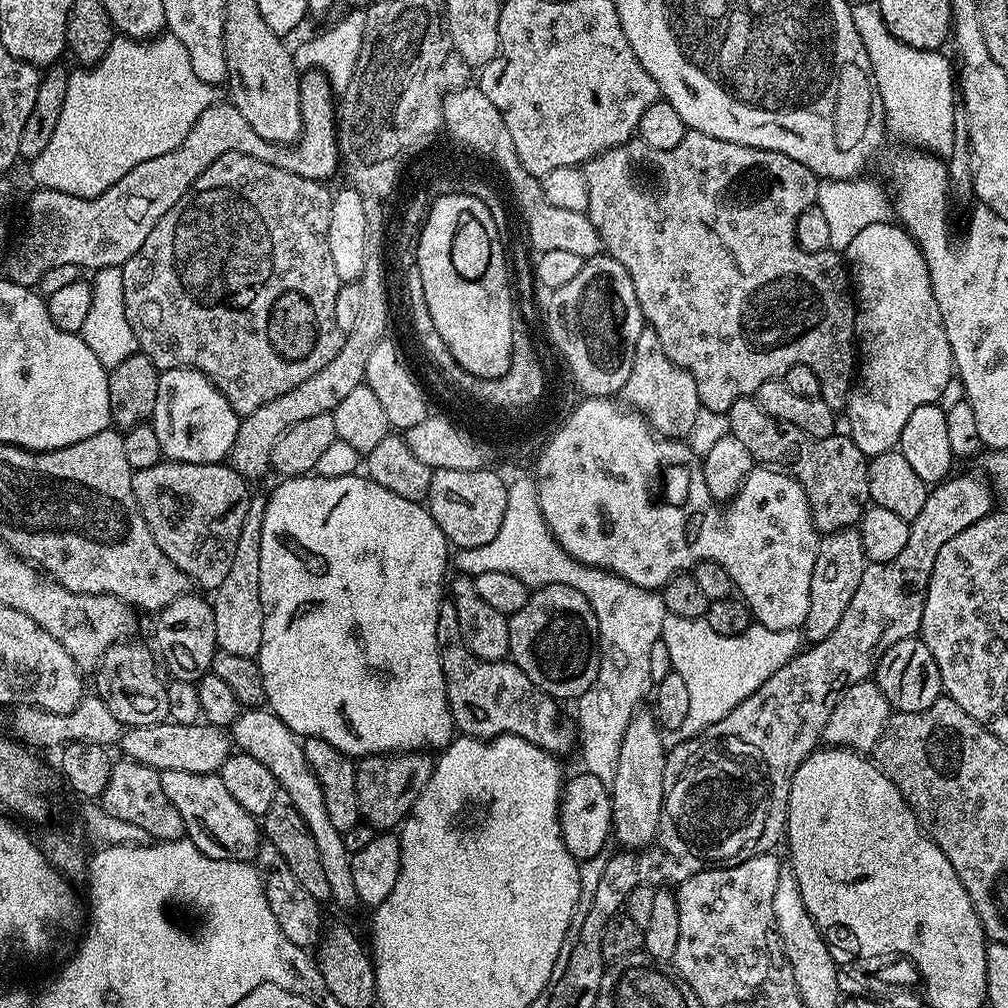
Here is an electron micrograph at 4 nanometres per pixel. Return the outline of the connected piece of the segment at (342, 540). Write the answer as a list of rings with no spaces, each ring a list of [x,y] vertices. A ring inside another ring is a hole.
[[[309,474],[309,475],[306,475],[306,476],[290,476],[290,477],[287,477],[287,478],[284,478],[284,479],[281,479],[281,480],[280,480],[280,481],[279,481],[279,482],[280,482],[280,483],[281,483],[281,484],[280,484],[280,485],[278,485],[278,486],[277,486],[277,488],[276,488],[276,489],[274,489],[274,490],[273,490],[273,492],[272,492],[272,493],[270,493],[270,494],[269,494],[269,493],[267,493],[267,496],[266,496],[266,501],[265,501],[265,504],[264,504],[264,517],[263,517],[263,518],[262,518],[262,558],[258,558],[258,582],[259,582],[259,583],[260,583],[260,597],[261,597],[261,598],[262,598],[262,614],[263,614],[263,615],[264,615],[264,617],[263,617],[263,618],[262,618],[262,646],[261,646],[261,647],[260,647],[260,655],[259,655],[259,657],[258,657],[258,663],[259,663],[259,666],[260,666],[260,669],[261,669],[261,670],[262,670],[262,682],[263,682],[263,683],[264,683],[264,685],[265,685],[265,686],[266,686],[266,704],[267,704],[267,707],[268,707],[268,708],[269,708],[269,709],[270,709],[270,710],[271,710],[271,712],[272,712],[272,713],[273,713],[273,714],[275,714],[275,716],[277,716],[277,717],[278,717],[278,718],[282,718],[282,722],[283,722],[283,723],[284,723],[284,724],[285,724],[285,725],[286,725],[286,727],[287,727],[287,728],[289,728],[289,729],[290,729],[290,730],[291,730],[291,731],[292,731],[292,732],[295,732],[295,733],[296,733],[296,735],[297,735],[297,736],[299,736],[299,737],[301,737],[301,738],[303,738],[303,737],[305,737],[305,736],[313,736],[313,737],[314,737],[314,738],[326,738],[326,742],[330,742],[330,746],[335,746],[335,747],[337,747],[337,749],[338,749],[338,750],[342,750],[342,754],[346,754],[346,755],[347,755],[347,756],[350,756],[350,757],[353,757],[353,758],[363,758],[363,757],[366,757],[366,756],[378,756],[378,755],[381,755],[381,754],[387,754],[387,753],[389,753],[389,752],[418,752],[418,751],[421,751],[421,750],[424,750],[424,749],[428,749],[428,750],[433,750],[433,749],[432,749],[432,748],[436,748],[436,749],[435,749],[435,750],[443,750],[443,749],[445,749],[445,748],[447,748],[447,747],[448,747],[448,745],[449,745],[449,744],[451,744],[451,743],[452,743],[452,741],[453,741],[453,739],[454,739],[454,725],[453,725],[453,722],[452,722],[452,711],[450,711],[450,710],[449,710],[449,708],[448,708],[448,695],[447,695],[447,694],[446,694],[446,682],[445,682],[445,681],[444,681],[444,679],[443,679],[443,678],[442,678],[442,662],[441,662],[441,661],[440,661],[440,659],[439,659],[439,658],[438,658],[438,610],[439,610],[439,609],[440,609],[440,602],[441,602],[441,600],[443,600],[443,599],[445,599],[445,596],[446,596],[446,580],[445,580],[445,584],[444,584],[444,575],[446,575],[446,574],[447,574],[447,572],[448,572],[448,568],[449,568],[449,572],[450,572],[450,545],[449,545],[449,542],[448,542],[448,540],[447,540],[447,539],[446,539],[446,537],[444,537],[444,535],[443,535],[443,534],[442,534],[442,530],[441,530],[441,529],[440,529],[440,527],[439,527],[439,526],[438,526],[438,522],[434,522],[434,518],[433,518],[433,517],[432,517],[432,516],[431,516],[431,514],[430,514],[430,513],[429,513],[429,512],[428,512],[428,510],[427,510],[427,507],[425,507],[425,505],[424,505],[424,504],[415,504],[415,503],[414,503],[414,502],[406,502],[406,498],[398,498],[398,494],[390,494],[390,490],[386,490],[386,486],[378,486],[378,482],[374,482],[374,481],[373,481],[373,480],[370,480],[370,479],[368,479],[368,477],[367,477],[367,475],[364,475],[364,474],[353,474],[353,475],[350,475],[350,476],[343,476],[343,477],[342,477],[342,478],[322,478],[322,477],[321,477],[321,476],[317,476],[317,475],[315,475],[315,474]]]

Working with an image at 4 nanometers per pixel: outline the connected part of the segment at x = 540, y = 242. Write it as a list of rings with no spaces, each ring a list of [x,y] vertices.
[[[465,86],[457,88],[455,92],[449,92],[444,98],[442,107],[443,127],[449,137],[453,135],[464,137],[464,140],[480,148],[481,152],[496,155],[496,160],[507,168],[505,176],[507,187],[509,189],[512,187],[510,192],[514,197],[515,207],[518,210],[520,207],[520,212],[524,215],[520,215],[523,227],[530,238],[531,247],[537,253],[546,250],[567,250],[585,258],[601,255],[600,235],[588,215],[574,210],[562,210],[562,206],[554,206],[546,200],[539,179],[528,173],[526,166],[522,166],[518,150],[514,150],[514,138],[510,138],[510,130],[506,130],[506,122],[502,122],[502,114],[498,114],[498,106],[494,106],[494,102],[486,98],[486,94],[479,86]]]

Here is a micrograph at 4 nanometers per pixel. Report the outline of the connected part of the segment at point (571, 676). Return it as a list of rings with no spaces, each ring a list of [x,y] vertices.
[[[546,584],[537,587],[531,593],[526,602],[526,606],[522,606],[522,610],[518,610],[513,616],[508,617],[508,629],[510,630],[510,646],[508,647],[508,656],[513,664],[519,666],[522,674],[526,674],[526,678],[530,678],[530,682],[534,682],[534,686],[538,686],[546,694],[550,694],[558,702],[575,701],[586,690],[590,690],[590,686],[594,682],[594,678],[598,678],[598,662],[600,661],[600,635],[598,634],[598,618],[594,618],[594,610],[590,606],[590,602],[586,602],[586,598],[582,594],[578,594],[578,590],[574,590],[574,586],[569,584]]]

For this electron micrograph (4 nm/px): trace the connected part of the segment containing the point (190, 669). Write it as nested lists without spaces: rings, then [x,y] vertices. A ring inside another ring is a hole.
[[[195,594],[179,596],[174,598],[174,602],[160,609],[155,620],[156,644],[154,643],[154,648],[163,667],[164,664],[168,667],[168,676],[173,680],[195,682],[209,675],[212,659],[218,651],[214,634],[214,610],[211,603]]]

